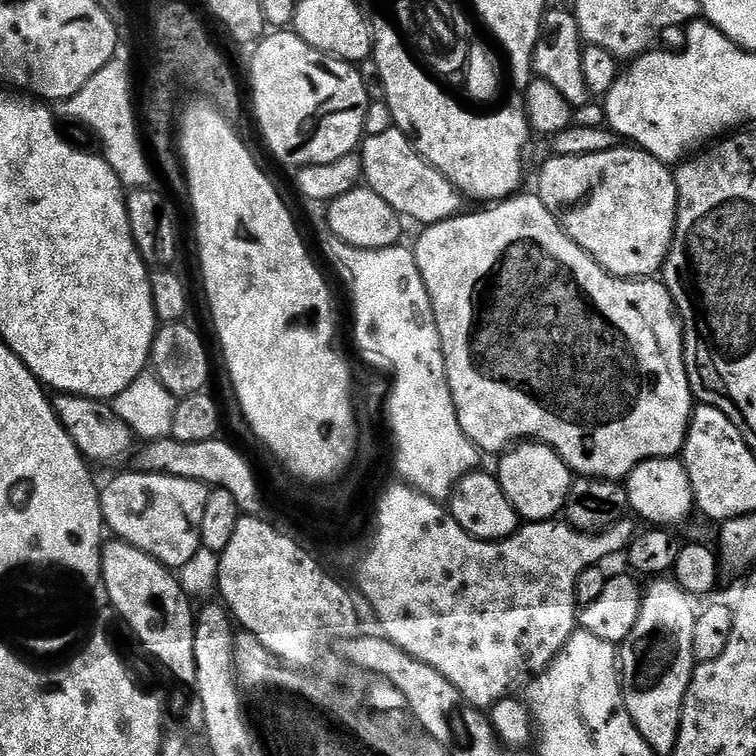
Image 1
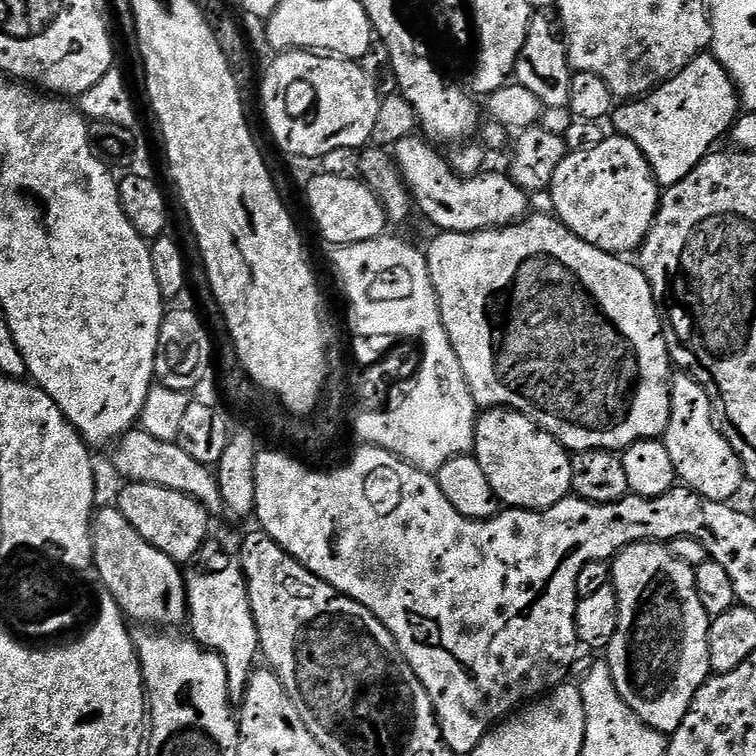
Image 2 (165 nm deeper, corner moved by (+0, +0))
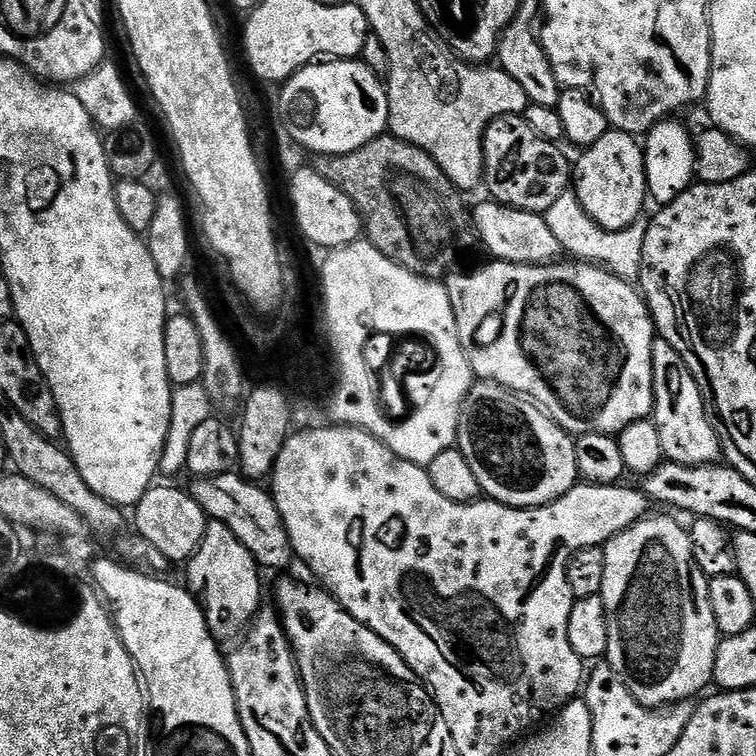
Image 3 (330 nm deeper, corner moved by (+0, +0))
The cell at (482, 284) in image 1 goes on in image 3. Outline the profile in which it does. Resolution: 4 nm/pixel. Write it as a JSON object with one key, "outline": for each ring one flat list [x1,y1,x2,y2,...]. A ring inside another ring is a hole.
{"outline":[[496,258,488,263,492,264,484,264,481,268,474,269,473,272,460,272,457,276,449,275,446,280,448,293,450,294,450,302,454,306,454,318,458,326,458,338,462,342,462,350,466,354,466,358,472,367,473,377,479,378,480,380,492,380,496,384,506,386,512,392,517,392,520,396,527,396,528,399,531,400,532,403,538,405,553,422,565,428,569,434,575,434,576,436,585,436,586,434,616,436,622,430,626,430,626,426,630,426,639,420,647,420,651,417,652,403,654,402,654,390,652,389,652,343,658,339,658,333,655,324,652,323,652,315,648,312,648,305,644,303,643,295,641,295,629,281,623,280,621,277,609,272,607,267,597,266,595,263,589,262,570,262,572,264,564,264,565,262,553,262,550,264,511,264,505,260]]}

